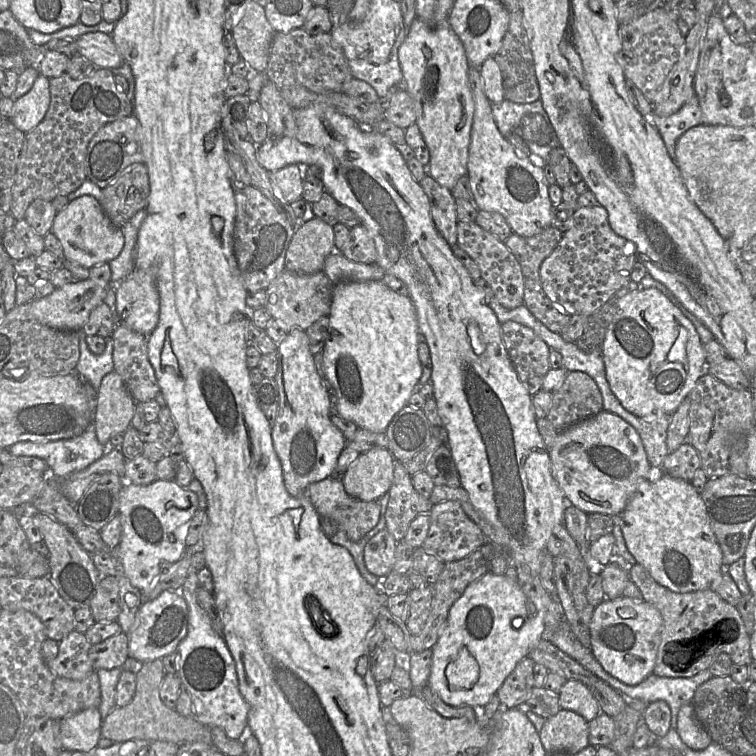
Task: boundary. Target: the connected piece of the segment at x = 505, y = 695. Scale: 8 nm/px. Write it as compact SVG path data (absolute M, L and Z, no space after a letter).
M530 657L523 658L505 679L497 691L501 705L514 708L525 703L534 686L533 667L535 662Z

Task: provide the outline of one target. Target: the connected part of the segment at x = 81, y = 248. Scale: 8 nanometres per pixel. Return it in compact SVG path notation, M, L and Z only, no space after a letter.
M90 195L80 196L58 211L50 232L60 241L66 259L88 269L101 263L109 263L119 256L124 246L122 229L110 221L100 202Z

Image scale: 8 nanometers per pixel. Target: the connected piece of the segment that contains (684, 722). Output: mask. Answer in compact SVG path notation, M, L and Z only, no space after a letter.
M692 703L681 706L676 730L684 744L693 750L703 750L712 742L708 732L697 720Z

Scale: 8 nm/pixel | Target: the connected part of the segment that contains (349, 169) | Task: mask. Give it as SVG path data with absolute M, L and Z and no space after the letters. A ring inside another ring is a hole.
M316 104L301 109L295 109L293 110L293 117L296 124L295 135L282 137L269 136L258 146L256 156L258 163L268 172L277 171L291 164L298 164L302 168L311 165L317 166L321 171L320 179L323 182L325 191L332 195L340 205L349 207L357 215L361 225L367 229L372 237L377 250L375 264L380 266L385 272L400 279L406 285L408 295L416 310L419 333L425 337L430 350L432 374L429 382L433 385L433 397L437 403L439 416L448 433L447 446L450 448L451 454L456 463L461 485L468 492L473 506L482 513L491 524L494 530L494 543L501 548L504 548L514 562L521 562L528 565L532 574L540 574L541 555L547 552L547 544L552 531L557 525L564 524L564 512L566 510L564 497L566 496L553 476L550 449L545 445L537 428L537 418L533 411L532 396L519 380L505 349L501 335L501 324L495 313L489 305L486 304L483 293L474 285L467 270L454 256L451 246L449 246L447 241L436 229L432 219L431 207L427 195L419 182L415 181L403 156L389 138L374 130L373 126L360 126L352 118L335 111L333 108L324 104ZM470 323L475 323L480 330L480 336L484 344L484 351L481 354L476 354L471 345L467 331L467 327Z

